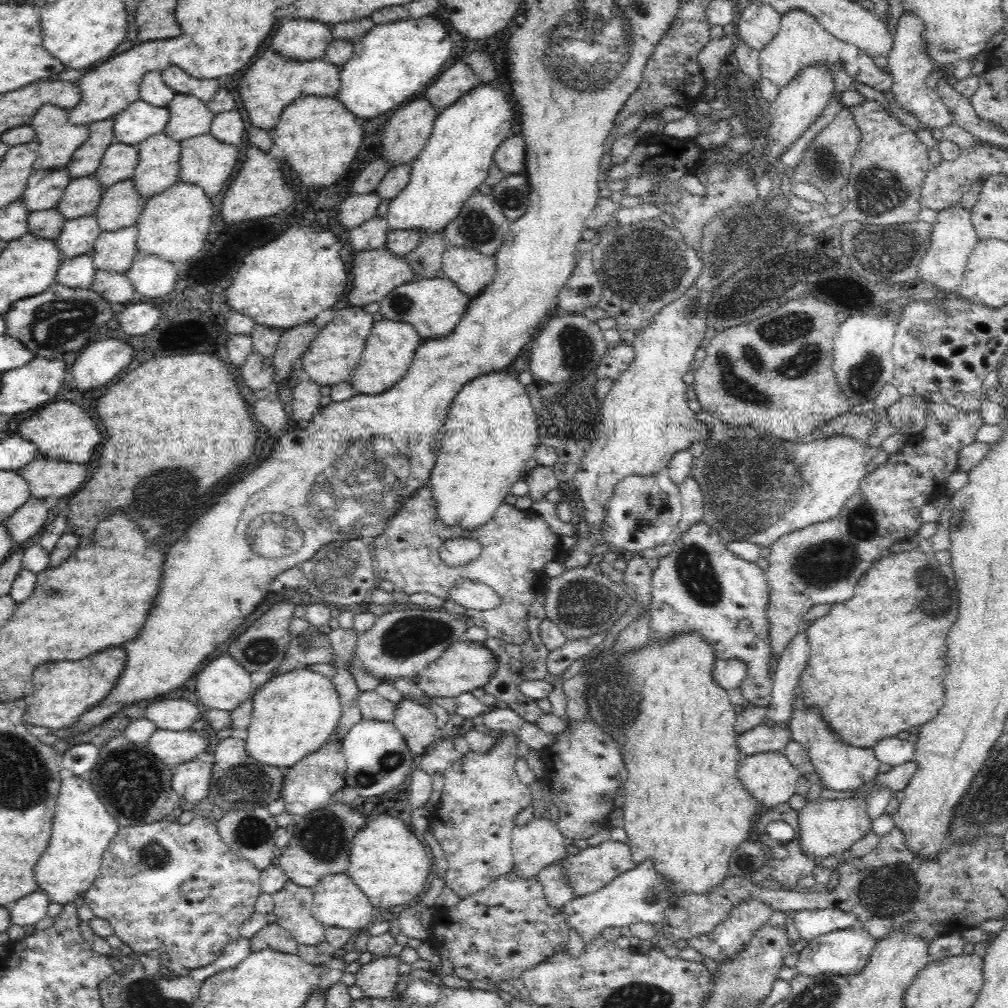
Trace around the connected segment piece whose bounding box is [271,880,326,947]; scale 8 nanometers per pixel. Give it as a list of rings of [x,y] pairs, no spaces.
[[[289,880],[282,890],[271,895],[277,922],[292,934],[299,945],[326,946],[326,926],[311,913],[311,887],[298,886]]]

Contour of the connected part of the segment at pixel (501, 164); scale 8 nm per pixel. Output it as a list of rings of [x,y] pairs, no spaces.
[[[521,134],[507,138],[498,146],[494,154],[493,164],[506,175],[512,173],[525,174],[526,139]]]

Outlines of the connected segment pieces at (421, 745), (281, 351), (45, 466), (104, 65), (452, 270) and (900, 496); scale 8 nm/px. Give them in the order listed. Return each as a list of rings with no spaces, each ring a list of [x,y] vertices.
[[[403,697],[395,704],[393,724],[400,731],[407,749],[415,757],[423,755],[439,739],[440,726],[437,724],[437,715],[426,704],[411,698]]]
[[[308,321],[290,327],[280,338],[276,353],[272,356],[276,367],[276,378],[273,388],[280,386],[282,380],[289,376],[293,360],[300,356],[311,346],[313,338],[320,332],[320,327],[314,321]]]
[[[38,454],[17,472],[28,481],[32,497],[48,498],[55,502],[86,482],[86,468],[79,462],[56,460]]]
[[[177,36],[176,40],[170,38],[146,43],[140,42],[86,71],[76,80],[82,98],[78,106],[68,110],[68,121],[75,125],[89,125],[91,122],[110,119],[115,114],[122,112],[128,105],[139,99],[139,88],[143,76],[150,71],[166,70],[171,65],[171,54],[184,46],[188,46],[186,36]]]
[[[449,246],[443,256],[444,276],[468,295],[475,297],[497,274],[496,255],[480,254],[464,246]]]
[[[930,403],[927,406],[926,410],[926,426],[922,432],[911,434],[907,436],[905,441],[905,447],[901,453],[892,453],[889,455],[888,460],[879,465],[878,468],[873,473],[869,473],[865,478],[860,482],[858,490],[856,493],[852,494],[848,498],[848,502],[844,505],[844,508],[840,511],[840,514],[837,514],[834,518],[826,519],[825,521],[807,526],[806,528],[795,530],[794,532],[785,534],[780,540],[777,540],[770,548],[770,554],[767,556],[769,565],[765,569],[765,579],[767,580],[768,585],[768,602],[766,605],[766,616],[768,621],[768,644],[770,647],[769,652],[769,662],[772,660],[778,660],[780,655],[784,652],[785,646],[788,644],[788,641],[798,633],[798,625],[802,624],[804,621],[804,616],[818,604],[836,604],[839,602],[844,602],[849,598],[852,598],[854,594],[856,583],[860,580],[860,577],[871,567],[871,564],[881,557],[881,552],[888,549],[894,542],[900,541],[902,539],[910,539],[914,541],[914,536],[916,529],[922,524],[922,521],[919,516],[919,510],[921,506],[924,506],[930,500],[939,498],[940,496],[947,495],[947,483],[946,478],[952,472],[958,470],[957,468],[957,456],[960,452],[960,449],[963,449],[968,444],[973,443],[974,434],[980,426],[984,424],[982,420],[980,410],[972,410],[970,412],[960,411],[958,408],[948,405],[948,403]]]

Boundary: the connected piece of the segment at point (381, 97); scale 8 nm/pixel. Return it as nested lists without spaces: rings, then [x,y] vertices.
[[[434,14],[375,24],[354,43],[352,58],[340,67],[340,88],[335,96],[360,120],[372,118],[386,110],[402,106],[406,100],[412,100],[411,96],[414,94],[422,94],[424,88],[430,86],[440,76],[440,68],[448,62],[453,48],[446,24],[440,22]]]

